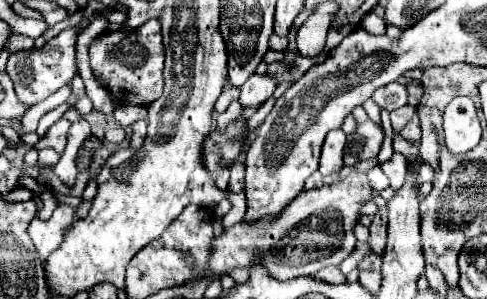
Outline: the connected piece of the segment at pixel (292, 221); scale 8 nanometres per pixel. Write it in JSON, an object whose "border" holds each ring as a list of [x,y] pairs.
{"border":[[[333,184],[327,188],[305,190],[277,218],[265,216],[255,224],[241,222],[227,228],[213,242],[213,254],[207,270],[203,274],[195,274],[195,278],[207,274],[227,274],[233,268],[249,268],[255,260],[263,262],[263,266],[267,266],[267,270],[279,280],[317,274],[321,268],[331,264],[339,266],[353,252],[357,242],[353,234],[357,224],[355,216],[371,198],[373,188],[369,184],[355,188]]]}

